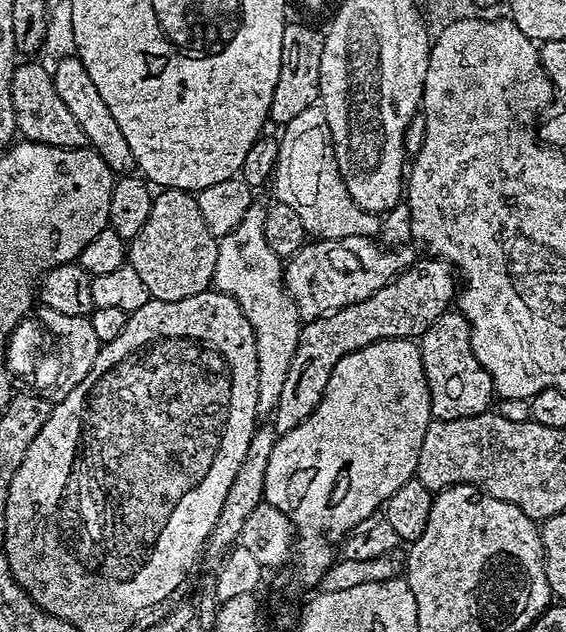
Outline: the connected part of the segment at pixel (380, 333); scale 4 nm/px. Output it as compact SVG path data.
M419 258L408 270L400 272L391 283L384 285L384 289L376 289L372 297L364 297L364 301L356 301L356 305L348 305L331 315L311 319L303 326L296 353L292 353L284 390L272 413L274 429L279 435L296 429L300 421L312 417L316 405L320 405L324 397L336 361L381 339L417 340L436 317L451 310L456 299L456 268L446 259L425 258Z

